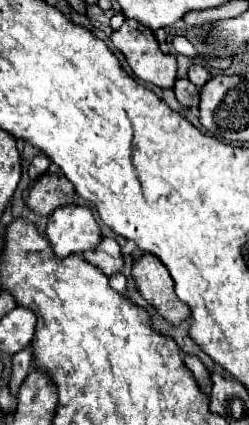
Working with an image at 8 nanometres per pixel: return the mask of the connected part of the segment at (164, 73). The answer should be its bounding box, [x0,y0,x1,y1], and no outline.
[112,19,176,89]

